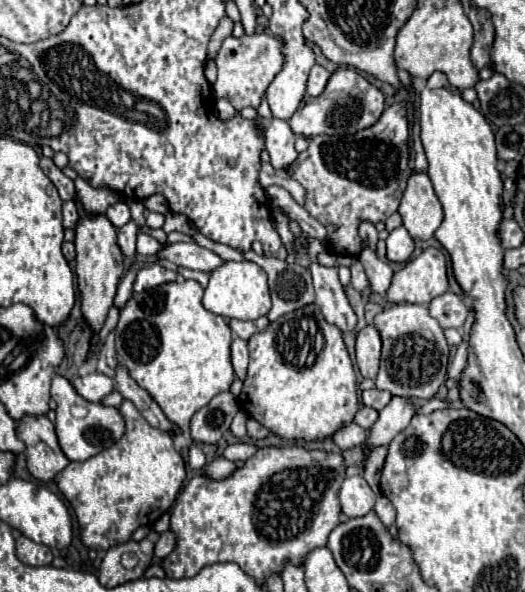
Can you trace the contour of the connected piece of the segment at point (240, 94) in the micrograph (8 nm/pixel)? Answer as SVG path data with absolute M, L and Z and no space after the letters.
M255 33L255 35L243 35L243 37L233 37L229 35L221 49L219 55L215 57L217 63L217 81L213 87L217 99L227 99L235 109L241 107L253 107L257 109L267 85L273 81L273 77L279 73L283 65L283 55L281 55L281 41L265 35L265 33Z

